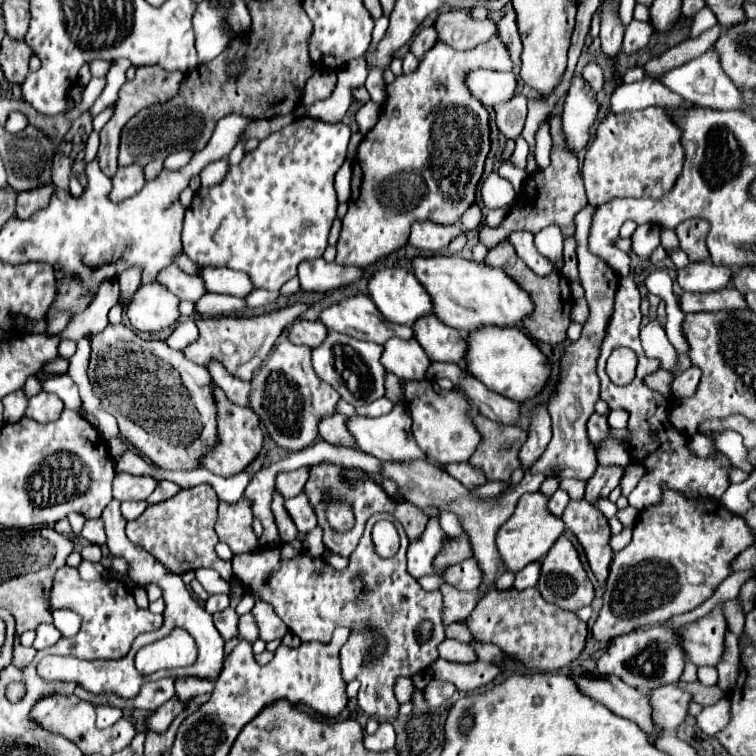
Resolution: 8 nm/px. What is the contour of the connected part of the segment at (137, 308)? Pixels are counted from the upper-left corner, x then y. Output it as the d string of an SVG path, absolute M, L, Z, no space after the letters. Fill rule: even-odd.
M158 282L142 284L124 302L130 324L138 332L158 332L178 322L178 300Z

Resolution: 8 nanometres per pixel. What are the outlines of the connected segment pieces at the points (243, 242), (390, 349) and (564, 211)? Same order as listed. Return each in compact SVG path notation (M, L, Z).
M300 118L300 120L294 120L292 124L284 126L282 130L270 134L268 138L264 138L256 150L244 154L244 160L238 164L238 166L232 166L226 180L218 186L212 186L212 188L200 188L194 198L192 198L192 204L190 208L186 210L186 216L184 216L184 230L182 230L182 246L184 246L184 252L188 254L190 260L194 260L198 266L214 266L214 268L230 268L230 270L238 270L238 272L244 272L248 274L248 278L252 280L252 284L256 288L264 288L264 290L280 290L284 282L288 282L290 278L296 276L296 266L302 262L302 260L310 260L310 258L320 258L328 246L328 232L330 232L330 226L332 226L332 220L336 216L336 192L334 192L334 174L336 170L344 164L346 160L346 146L348 146L348 140L350 140L350 132L348 132L348 126L346 124L326 124L326 122L320 122L320 120L314 120L314 118Z
M390 338L384 344L384 352L380 356L380 364L386 368L386 372L396 374L400 380L422 380L424 372L428 368L428 356L422 350L422 346L410 338Z
M560 116L553 117L550 122L550 134L552 137L552 149L550 154L550 166L546 170L536 170L530 178L528 178L528 186L524 186L522 190L522 198L518 198L512 208L508 210L506 218L502 220L502 224L496 227L483 226L480 229L478 238L484 246L493 248L501 241L508 238L510 232L514 230L528 230L528 232L540 232L546 226L558 224L564 238L572 236L574 232L574 216L576 212L580 212L588 200L584 194L584 182L576 154L568 152L564 148L564 135L562 132L562 122Z

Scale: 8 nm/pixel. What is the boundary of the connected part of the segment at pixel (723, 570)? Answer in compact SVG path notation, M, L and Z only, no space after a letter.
M672 490L662 494L662 504L640 512L632 542L612 560L604 606L592 630L596 640L612 640L642 624L664 622L670 616L694 610L730 574L730 562L754 544L742 516L728 512L720 502L688 500Z

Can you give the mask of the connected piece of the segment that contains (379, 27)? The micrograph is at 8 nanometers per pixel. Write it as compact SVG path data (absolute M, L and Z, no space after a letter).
M380 18L380 20L375 21L375 26L372 31L372 41L366 53L372 53L375 51L379 41L384 37L388 26L389 18Z

